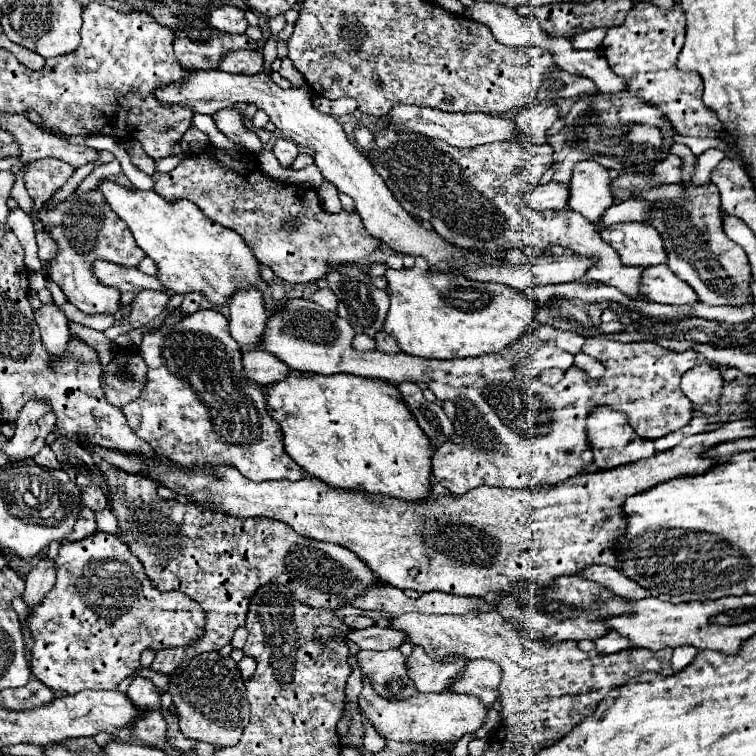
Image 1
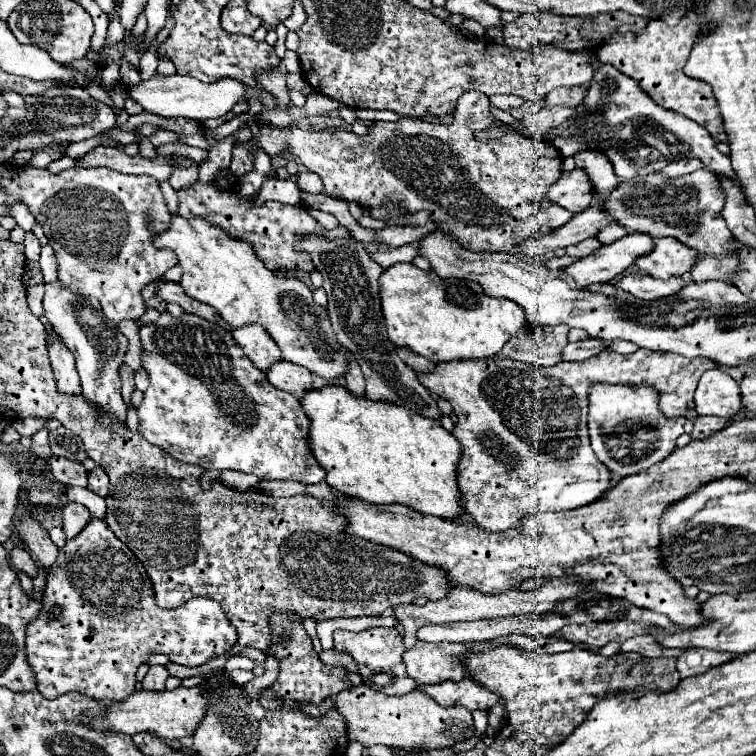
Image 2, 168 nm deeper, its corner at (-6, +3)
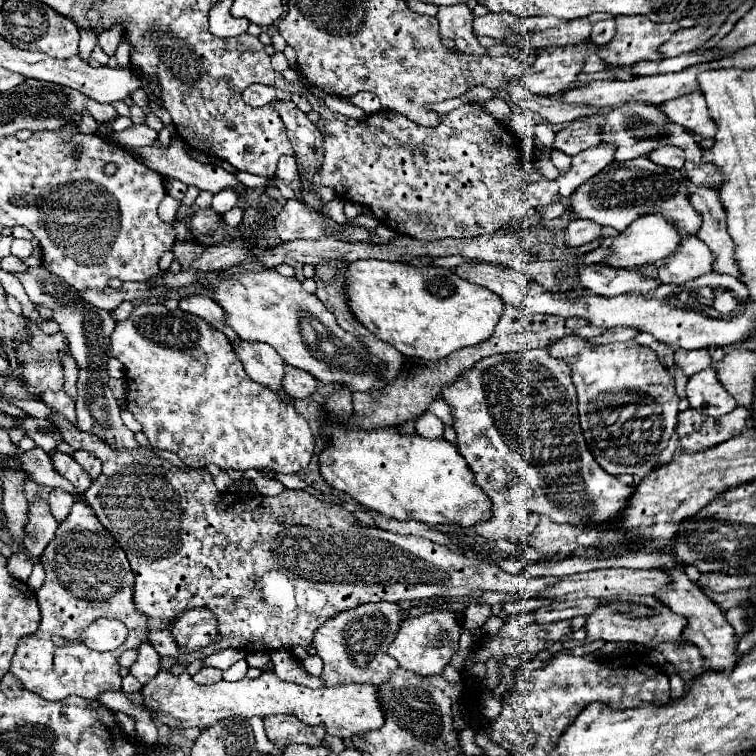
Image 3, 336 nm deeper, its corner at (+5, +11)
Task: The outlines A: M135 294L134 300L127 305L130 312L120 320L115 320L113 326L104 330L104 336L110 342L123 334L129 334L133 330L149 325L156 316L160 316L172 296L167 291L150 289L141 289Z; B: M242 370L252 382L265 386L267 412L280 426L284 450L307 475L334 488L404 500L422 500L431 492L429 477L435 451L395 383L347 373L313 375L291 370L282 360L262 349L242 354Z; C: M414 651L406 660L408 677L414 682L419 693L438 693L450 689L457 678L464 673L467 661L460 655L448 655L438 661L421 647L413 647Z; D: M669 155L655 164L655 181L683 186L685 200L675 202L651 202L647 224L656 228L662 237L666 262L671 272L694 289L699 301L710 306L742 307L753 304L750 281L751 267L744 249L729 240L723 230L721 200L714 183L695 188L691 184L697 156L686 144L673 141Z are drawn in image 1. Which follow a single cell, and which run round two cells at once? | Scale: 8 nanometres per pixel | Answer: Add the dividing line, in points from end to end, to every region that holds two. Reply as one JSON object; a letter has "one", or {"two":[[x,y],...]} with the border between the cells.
{"A":"one","B":{"two":[[291,370],[284,379],[269,383],[265,387]]},"C":"one","D":{"two":[[670,152],[677,154],[684,164],[680,183]]}}

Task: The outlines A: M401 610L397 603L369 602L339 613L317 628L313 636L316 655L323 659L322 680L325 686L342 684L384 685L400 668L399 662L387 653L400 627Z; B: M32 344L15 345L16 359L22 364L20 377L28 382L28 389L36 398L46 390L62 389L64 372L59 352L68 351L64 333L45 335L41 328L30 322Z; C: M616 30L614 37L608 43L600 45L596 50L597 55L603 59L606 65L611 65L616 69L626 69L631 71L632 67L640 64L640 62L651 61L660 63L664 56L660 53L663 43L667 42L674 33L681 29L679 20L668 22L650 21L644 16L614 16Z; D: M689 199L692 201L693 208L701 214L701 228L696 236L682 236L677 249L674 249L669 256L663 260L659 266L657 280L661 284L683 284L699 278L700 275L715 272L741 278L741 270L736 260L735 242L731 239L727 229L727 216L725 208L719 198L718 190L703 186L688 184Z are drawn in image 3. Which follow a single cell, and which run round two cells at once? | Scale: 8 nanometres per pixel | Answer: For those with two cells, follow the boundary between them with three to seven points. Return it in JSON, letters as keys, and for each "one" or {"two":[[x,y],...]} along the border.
{"A":"one","B":"one","C":"one","D":{"two":[[696,235],[712,254],[712,271]]}}

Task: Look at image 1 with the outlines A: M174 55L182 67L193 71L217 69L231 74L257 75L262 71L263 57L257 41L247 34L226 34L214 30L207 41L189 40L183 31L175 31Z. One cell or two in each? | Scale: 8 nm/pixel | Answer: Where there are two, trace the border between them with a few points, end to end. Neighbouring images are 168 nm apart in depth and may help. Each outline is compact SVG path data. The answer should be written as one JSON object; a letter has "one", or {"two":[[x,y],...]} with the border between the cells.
{"A":{"two":[[258,50],[248,48],[229,50],[219,60],[217,68]]}}

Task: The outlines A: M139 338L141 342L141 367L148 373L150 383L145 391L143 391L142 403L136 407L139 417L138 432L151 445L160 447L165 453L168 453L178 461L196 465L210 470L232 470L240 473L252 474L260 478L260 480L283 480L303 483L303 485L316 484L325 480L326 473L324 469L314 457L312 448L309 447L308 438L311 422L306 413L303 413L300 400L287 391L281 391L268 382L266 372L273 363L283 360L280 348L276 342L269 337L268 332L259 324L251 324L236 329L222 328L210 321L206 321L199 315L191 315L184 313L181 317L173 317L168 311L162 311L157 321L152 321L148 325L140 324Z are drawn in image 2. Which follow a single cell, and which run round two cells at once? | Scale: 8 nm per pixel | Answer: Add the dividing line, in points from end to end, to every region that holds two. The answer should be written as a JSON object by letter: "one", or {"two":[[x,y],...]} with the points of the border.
{"A":{"two":[[231,329],[231,336],[243,354],[264,373]]}}

